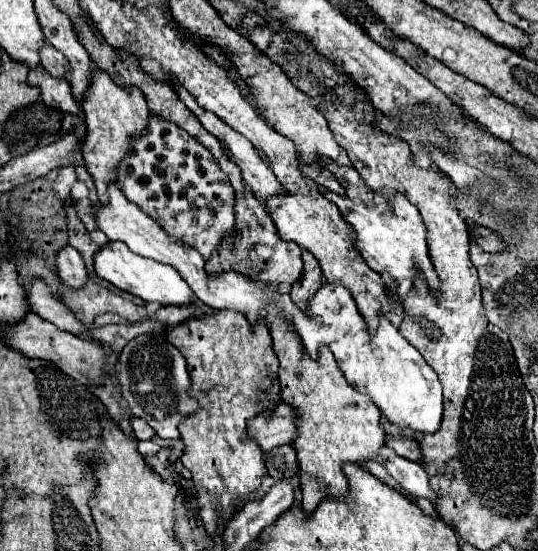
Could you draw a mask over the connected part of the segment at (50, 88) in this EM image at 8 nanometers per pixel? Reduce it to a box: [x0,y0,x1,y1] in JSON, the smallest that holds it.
[29,66,79,114]

